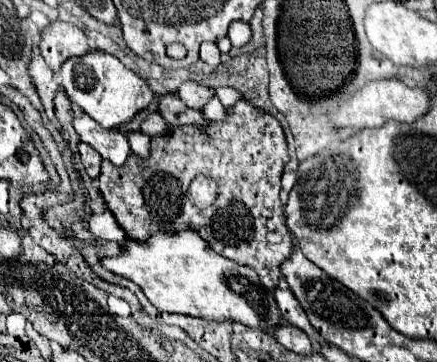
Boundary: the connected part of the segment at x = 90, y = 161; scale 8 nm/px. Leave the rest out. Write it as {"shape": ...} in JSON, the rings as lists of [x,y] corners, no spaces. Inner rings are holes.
{"shape":[[[79,143],[79,155],[81,155],[81,163],[87,169],[87,175],[91,179],[95,179],[99,175],[99,165],[101,165],[101,155],[97,151],[93,151],[93,147]]]}

